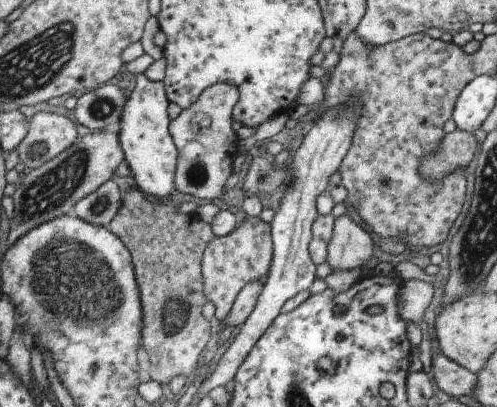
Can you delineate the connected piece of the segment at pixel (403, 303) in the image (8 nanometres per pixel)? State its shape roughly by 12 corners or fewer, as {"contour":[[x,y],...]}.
{"contour":[[403,281],[397,297],[399,319],[419,325],[432,299],[425,281]]}

